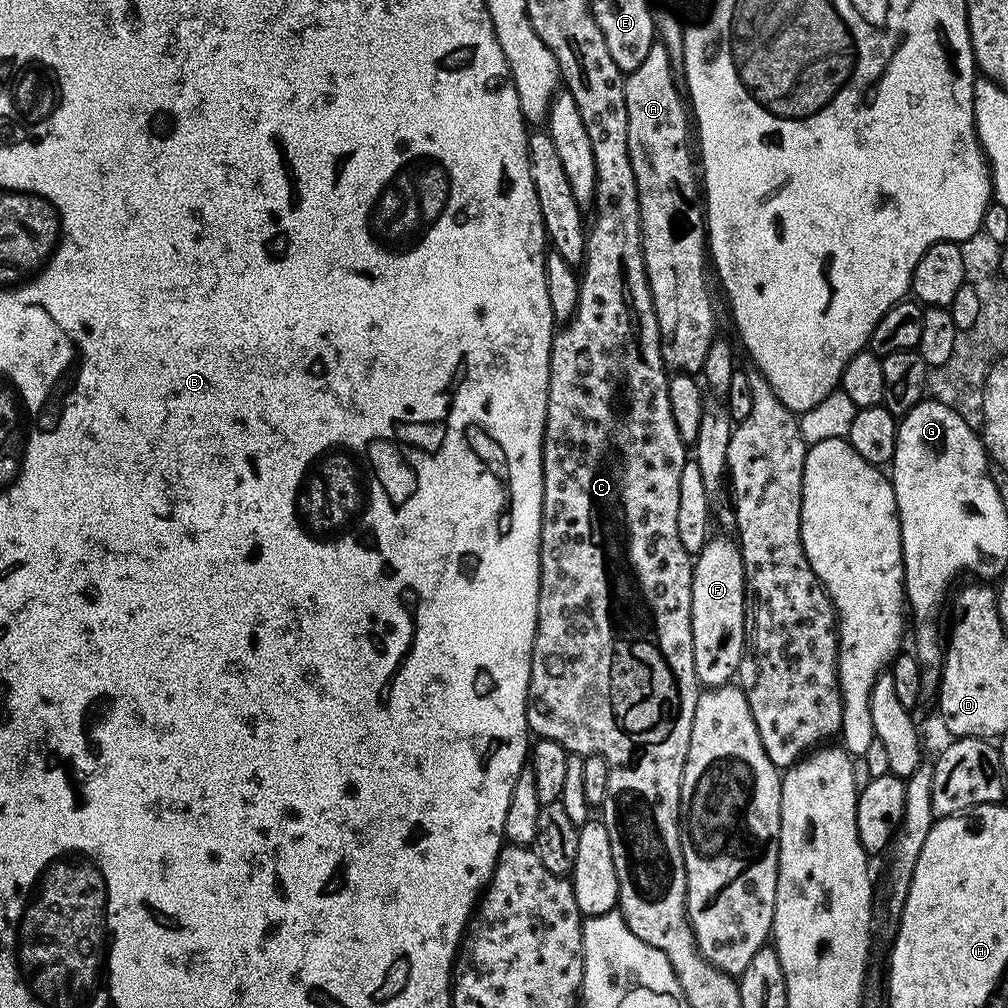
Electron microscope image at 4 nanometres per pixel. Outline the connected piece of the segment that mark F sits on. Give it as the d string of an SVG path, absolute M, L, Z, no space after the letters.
M724 534L713 535L704 544L692 566L692 649L696 679L704 688L720 688L739 673L744 653L744 563L740 545Z

